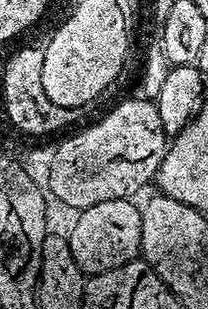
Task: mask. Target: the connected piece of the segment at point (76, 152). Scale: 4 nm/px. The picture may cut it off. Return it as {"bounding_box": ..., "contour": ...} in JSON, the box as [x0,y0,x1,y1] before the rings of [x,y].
{"bounding_box":[49,97,169,209],"contour":[[[144,97],[127,99],[104,119],[86,127],[71,133],[76,135],[68,134],[68,139],[55,147],[49,173],[49,191],[54,198],[82,209],[110,199],[131,199],[154,180],[169,146],[154,101]]]}

